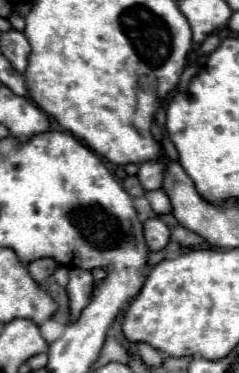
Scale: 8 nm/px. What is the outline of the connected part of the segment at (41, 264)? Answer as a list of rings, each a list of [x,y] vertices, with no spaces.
[[[39,259],[39,261],[33,261],[33,263],[29,263],[29,273],[31,273],[31,277],[35,279],[35,283],[43,283],[43,281],[47,281],[51,275],[53,275],[53,271],[57,269],[59,265],[55,263],[55,261],[51,261],[51,259]]]

